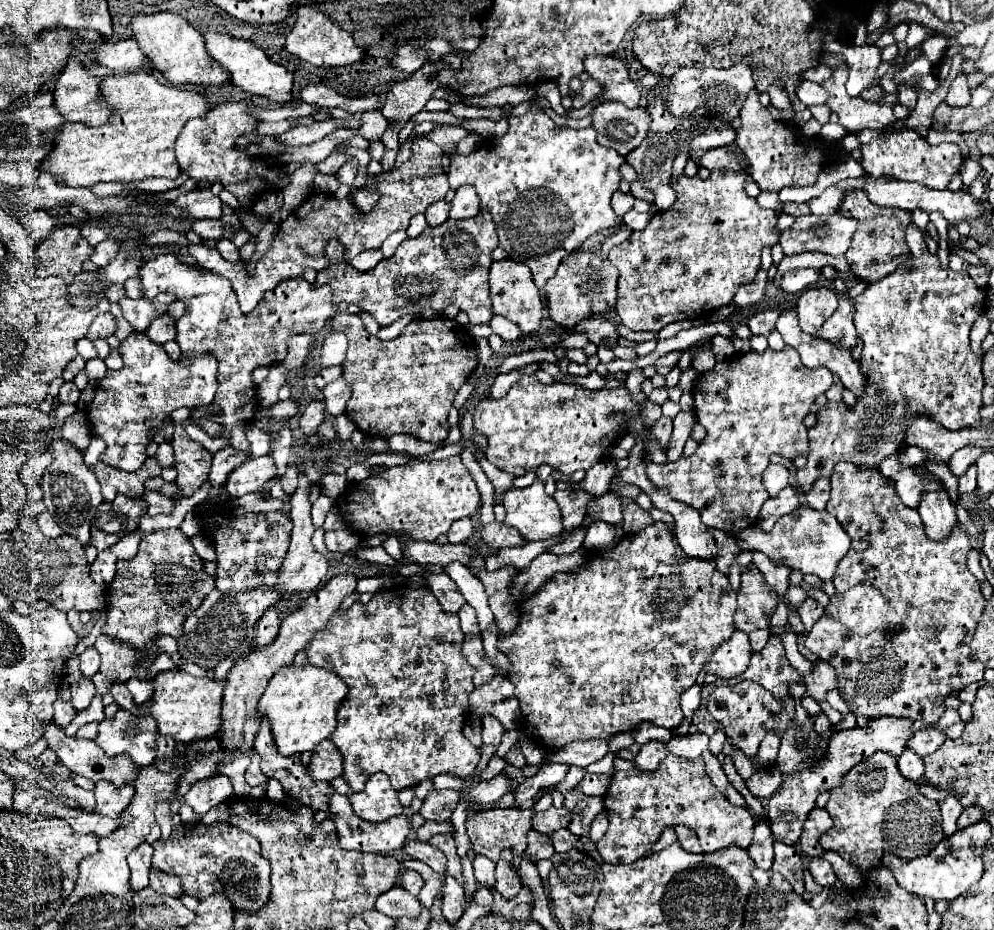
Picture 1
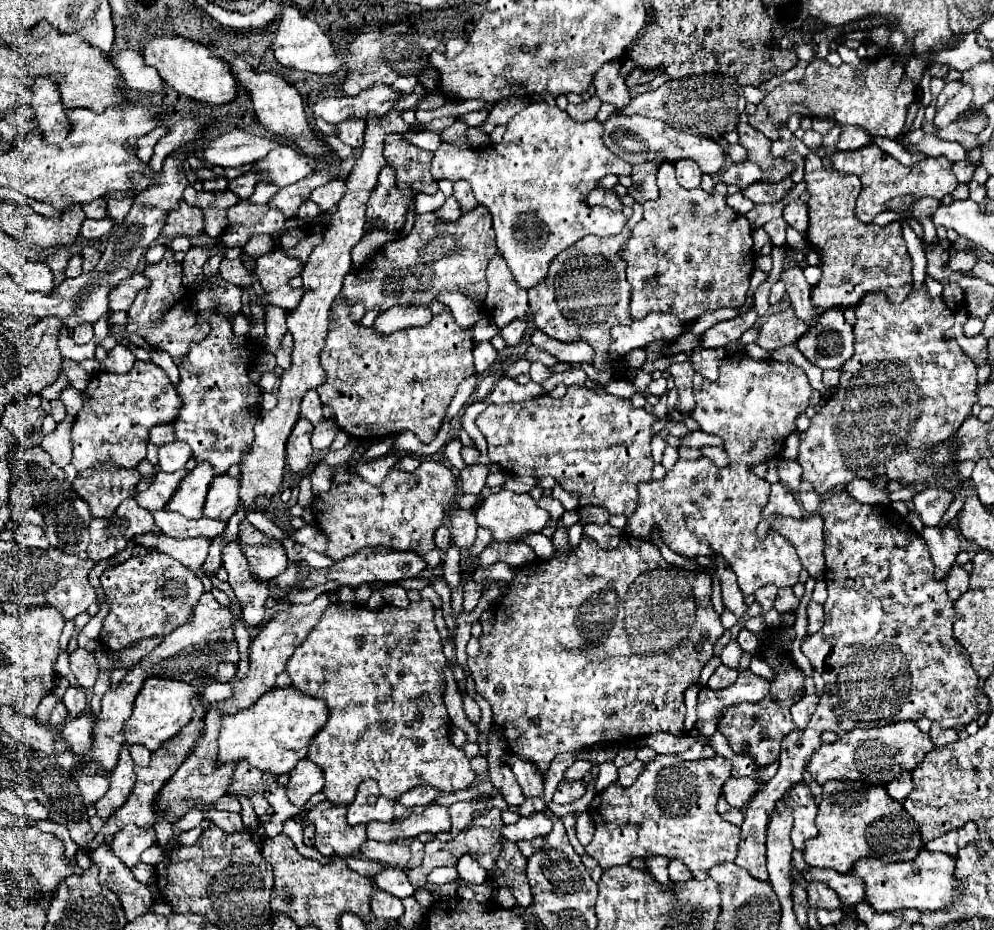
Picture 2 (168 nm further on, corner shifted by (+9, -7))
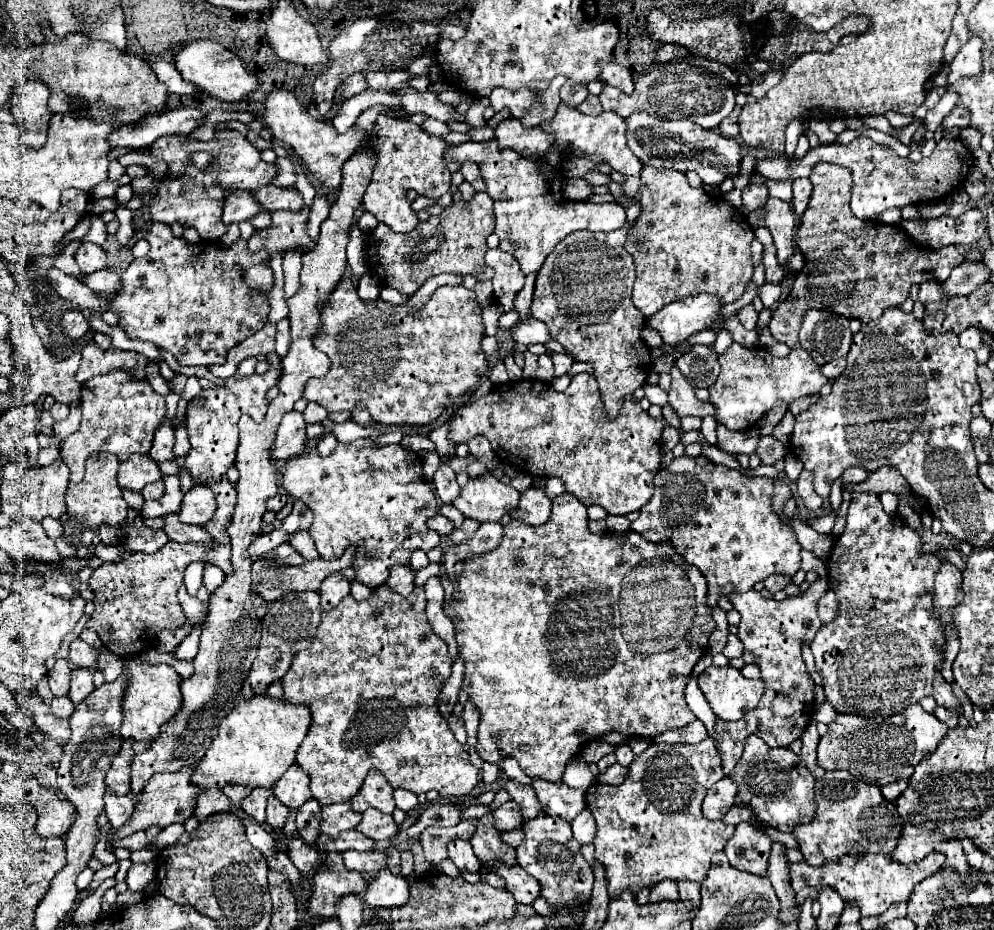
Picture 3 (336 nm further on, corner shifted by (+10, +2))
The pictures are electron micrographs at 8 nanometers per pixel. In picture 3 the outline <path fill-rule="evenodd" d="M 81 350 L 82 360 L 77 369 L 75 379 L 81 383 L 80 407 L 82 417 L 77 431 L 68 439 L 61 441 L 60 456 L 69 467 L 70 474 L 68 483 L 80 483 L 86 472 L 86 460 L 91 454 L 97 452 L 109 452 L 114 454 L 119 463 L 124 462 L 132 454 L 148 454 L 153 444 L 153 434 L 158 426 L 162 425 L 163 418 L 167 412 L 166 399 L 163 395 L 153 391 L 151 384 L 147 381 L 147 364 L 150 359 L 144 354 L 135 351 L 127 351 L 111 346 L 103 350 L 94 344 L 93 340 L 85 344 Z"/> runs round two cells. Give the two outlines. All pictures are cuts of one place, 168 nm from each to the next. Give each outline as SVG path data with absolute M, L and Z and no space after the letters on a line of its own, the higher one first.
M93 340L85 344L81 350L82 360L77 369L75 379L84 384L93 376L108 374L108 372L122 371L137 383L147 381L147 364L150 359L144 354L127 351L111 346L103 350L94 344Z
M122 371L93 376L82 384L80 426L60 445L61 459L70 470L68 483L80 483L83 480L86 460L91 454L109 452L117 457L119 463L132 454L148 454L153 444L153 434L166 418L165 402L165 397L154 392L148 381L137 383Z

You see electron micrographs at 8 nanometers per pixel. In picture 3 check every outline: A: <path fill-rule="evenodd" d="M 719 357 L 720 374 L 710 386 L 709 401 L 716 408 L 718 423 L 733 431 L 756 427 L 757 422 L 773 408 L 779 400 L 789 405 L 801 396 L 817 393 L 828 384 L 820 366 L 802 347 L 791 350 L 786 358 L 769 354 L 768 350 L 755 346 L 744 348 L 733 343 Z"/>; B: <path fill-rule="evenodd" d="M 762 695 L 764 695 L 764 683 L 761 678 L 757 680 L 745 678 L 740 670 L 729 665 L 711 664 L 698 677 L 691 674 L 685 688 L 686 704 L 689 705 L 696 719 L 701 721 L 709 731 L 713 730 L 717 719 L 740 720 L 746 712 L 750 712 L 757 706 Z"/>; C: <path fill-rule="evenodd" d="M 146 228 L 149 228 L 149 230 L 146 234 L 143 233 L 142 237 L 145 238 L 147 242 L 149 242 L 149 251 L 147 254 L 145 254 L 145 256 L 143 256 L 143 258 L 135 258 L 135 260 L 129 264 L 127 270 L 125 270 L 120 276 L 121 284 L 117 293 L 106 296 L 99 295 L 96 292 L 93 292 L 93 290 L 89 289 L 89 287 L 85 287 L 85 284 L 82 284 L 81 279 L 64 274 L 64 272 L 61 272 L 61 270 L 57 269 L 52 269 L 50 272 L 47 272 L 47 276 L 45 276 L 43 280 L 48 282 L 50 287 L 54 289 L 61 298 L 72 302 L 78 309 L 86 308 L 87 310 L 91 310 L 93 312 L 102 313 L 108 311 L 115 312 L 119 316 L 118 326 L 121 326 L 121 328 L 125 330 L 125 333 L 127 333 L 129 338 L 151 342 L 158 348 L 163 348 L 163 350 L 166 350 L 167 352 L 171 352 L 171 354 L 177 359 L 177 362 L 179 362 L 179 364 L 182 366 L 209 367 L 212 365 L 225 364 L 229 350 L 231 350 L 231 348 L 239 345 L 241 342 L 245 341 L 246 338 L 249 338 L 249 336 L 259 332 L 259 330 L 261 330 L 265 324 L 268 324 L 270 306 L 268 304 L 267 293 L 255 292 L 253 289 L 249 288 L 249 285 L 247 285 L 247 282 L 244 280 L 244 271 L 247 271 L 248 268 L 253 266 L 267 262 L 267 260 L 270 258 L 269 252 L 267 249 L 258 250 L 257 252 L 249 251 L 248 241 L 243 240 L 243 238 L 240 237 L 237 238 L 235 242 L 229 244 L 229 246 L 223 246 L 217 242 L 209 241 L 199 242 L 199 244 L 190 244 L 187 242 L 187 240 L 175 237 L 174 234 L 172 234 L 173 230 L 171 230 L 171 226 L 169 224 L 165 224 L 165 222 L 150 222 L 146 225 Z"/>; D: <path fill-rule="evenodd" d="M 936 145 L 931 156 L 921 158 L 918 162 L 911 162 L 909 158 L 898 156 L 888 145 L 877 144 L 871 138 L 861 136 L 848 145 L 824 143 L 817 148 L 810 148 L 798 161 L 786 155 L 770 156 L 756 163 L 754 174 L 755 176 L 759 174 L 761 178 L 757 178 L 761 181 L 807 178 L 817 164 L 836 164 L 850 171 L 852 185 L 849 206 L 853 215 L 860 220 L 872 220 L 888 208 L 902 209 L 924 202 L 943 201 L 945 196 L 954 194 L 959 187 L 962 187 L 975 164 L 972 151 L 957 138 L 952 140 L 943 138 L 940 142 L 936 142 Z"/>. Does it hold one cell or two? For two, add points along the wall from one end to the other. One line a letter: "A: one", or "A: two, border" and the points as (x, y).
A: one
B: two, border (698, 677), (697, 685), (706, 699), (709, 709), (717, 718)
C: one
D: one

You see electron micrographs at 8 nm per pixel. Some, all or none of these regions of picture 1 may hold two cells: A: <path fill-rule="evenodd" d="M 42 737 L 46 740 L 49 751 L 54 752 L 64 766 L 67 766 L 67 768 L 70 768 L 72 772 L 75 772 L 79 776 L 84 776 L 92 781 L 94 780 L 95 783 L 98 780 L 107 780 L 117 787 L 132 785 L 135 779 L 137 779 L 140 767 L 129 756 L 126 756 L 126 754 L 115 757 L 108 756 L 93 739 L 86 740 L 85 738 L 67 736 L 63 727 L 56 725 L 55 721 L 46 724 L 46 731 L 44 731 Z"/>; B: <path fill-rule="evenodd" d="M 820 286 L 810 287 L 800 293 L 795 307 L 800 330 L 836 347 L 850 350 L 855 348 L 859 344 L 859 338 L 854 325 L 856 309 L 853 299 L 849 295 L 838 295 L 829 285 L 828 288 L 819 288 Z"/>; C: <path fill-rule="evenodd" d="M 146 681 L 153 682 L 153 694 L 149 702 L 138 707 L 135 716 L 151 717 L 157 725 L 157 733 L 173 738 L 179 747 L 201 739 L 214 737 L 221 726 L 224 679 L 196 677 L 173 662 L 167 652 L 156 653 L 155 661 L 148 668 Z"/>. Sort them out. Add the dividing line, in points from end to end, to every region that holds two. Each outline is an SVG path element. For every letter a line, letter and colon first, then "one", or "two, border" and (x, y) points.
A: one
B: two, border (838, 295), (835, 310), (822, 324), (816, 333), (817, 335)
C: two, border (178, 668), (161, 670), (152, 681)

